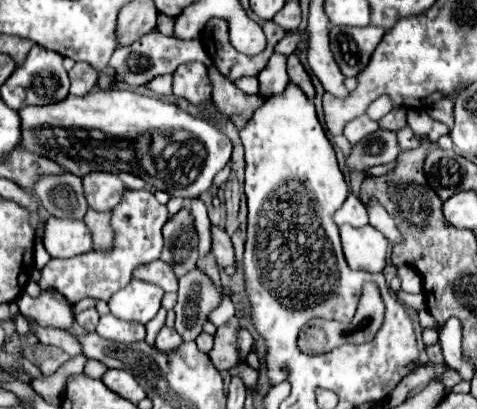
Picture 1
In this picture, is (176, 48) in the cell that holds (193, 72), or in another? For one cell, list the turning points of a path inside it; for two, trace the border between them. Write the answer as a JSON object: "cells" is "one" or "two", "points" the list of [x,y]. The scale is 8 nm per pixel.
{"cells":"two","points":[[173,74],[176,72],[178,66],[183,65],[184,63],[199,61],[208,65]]}

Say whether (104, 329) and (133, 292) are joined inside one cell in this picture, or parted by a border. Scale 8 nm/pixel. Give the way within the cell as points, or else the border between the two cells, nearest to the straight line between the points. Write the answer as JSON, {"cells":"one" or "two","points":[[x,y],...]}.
{"cells":"two","points":[[109,312],[112,312],[116,317],[118,317],[118,319],[145,324]]}

